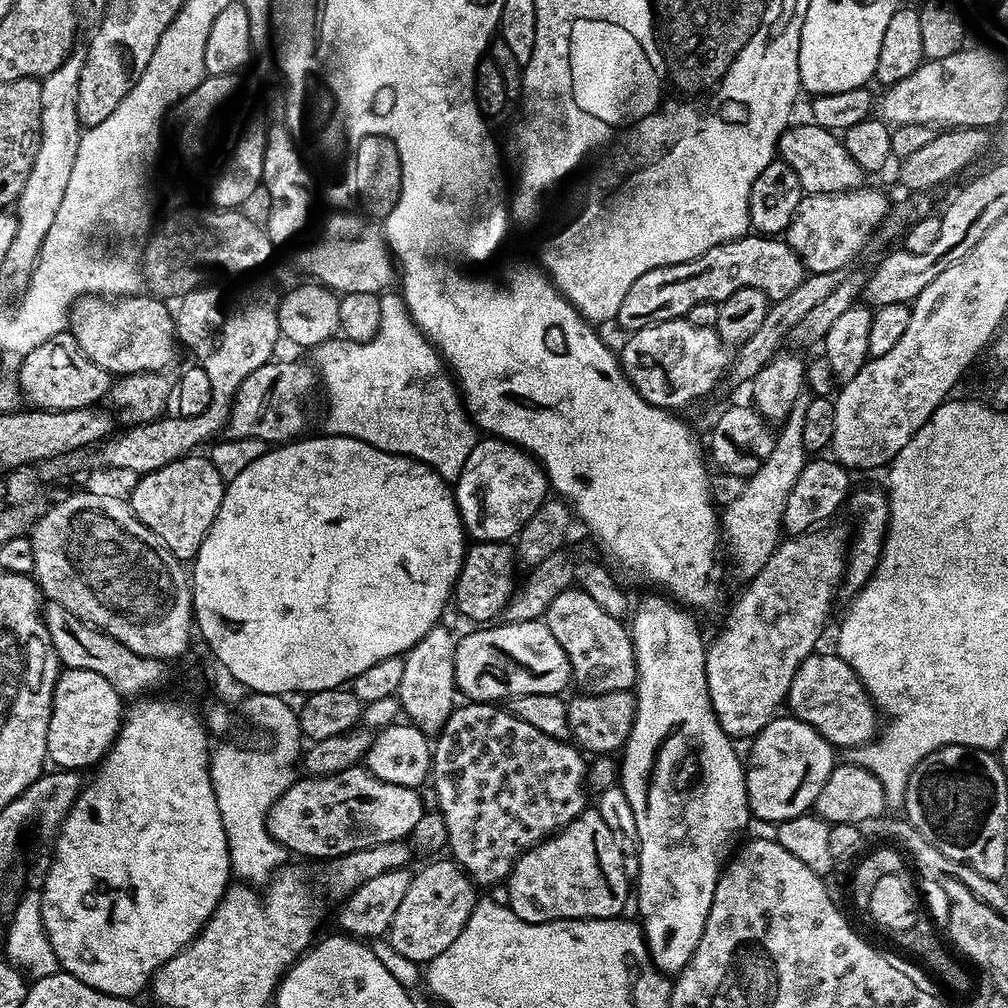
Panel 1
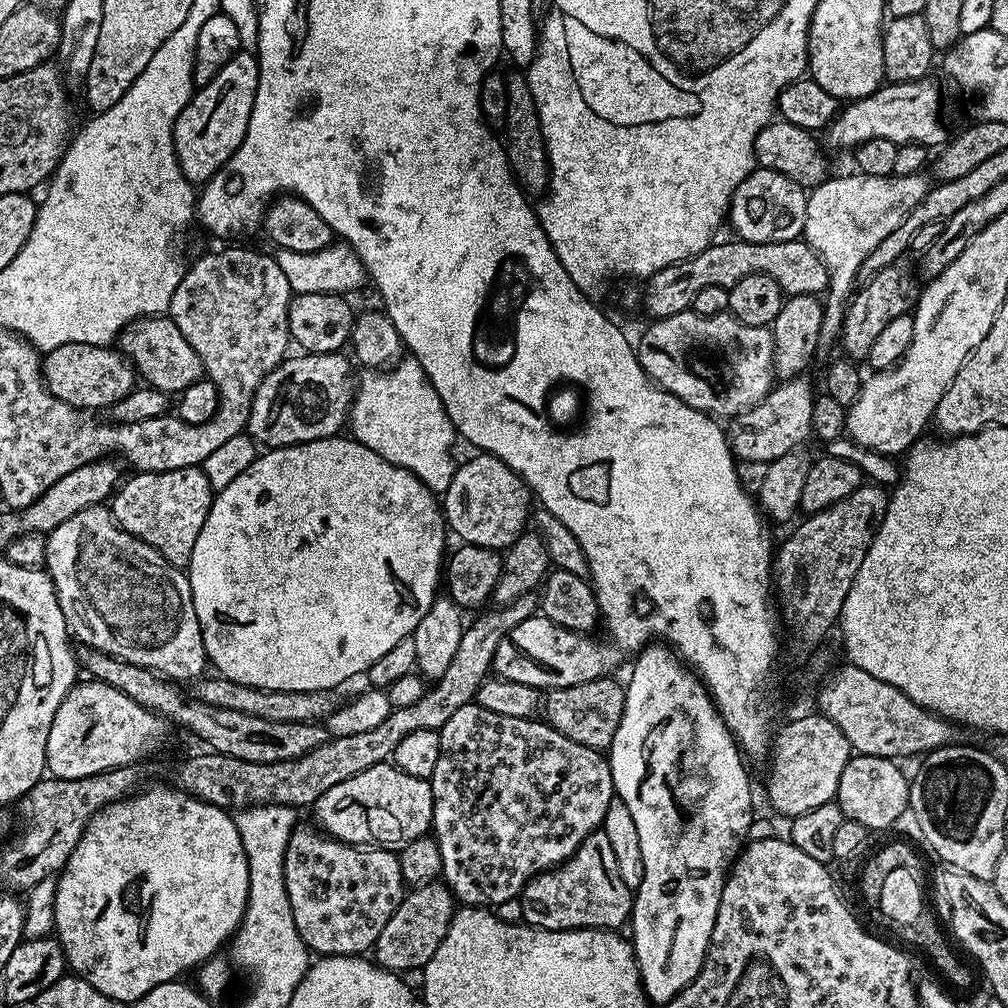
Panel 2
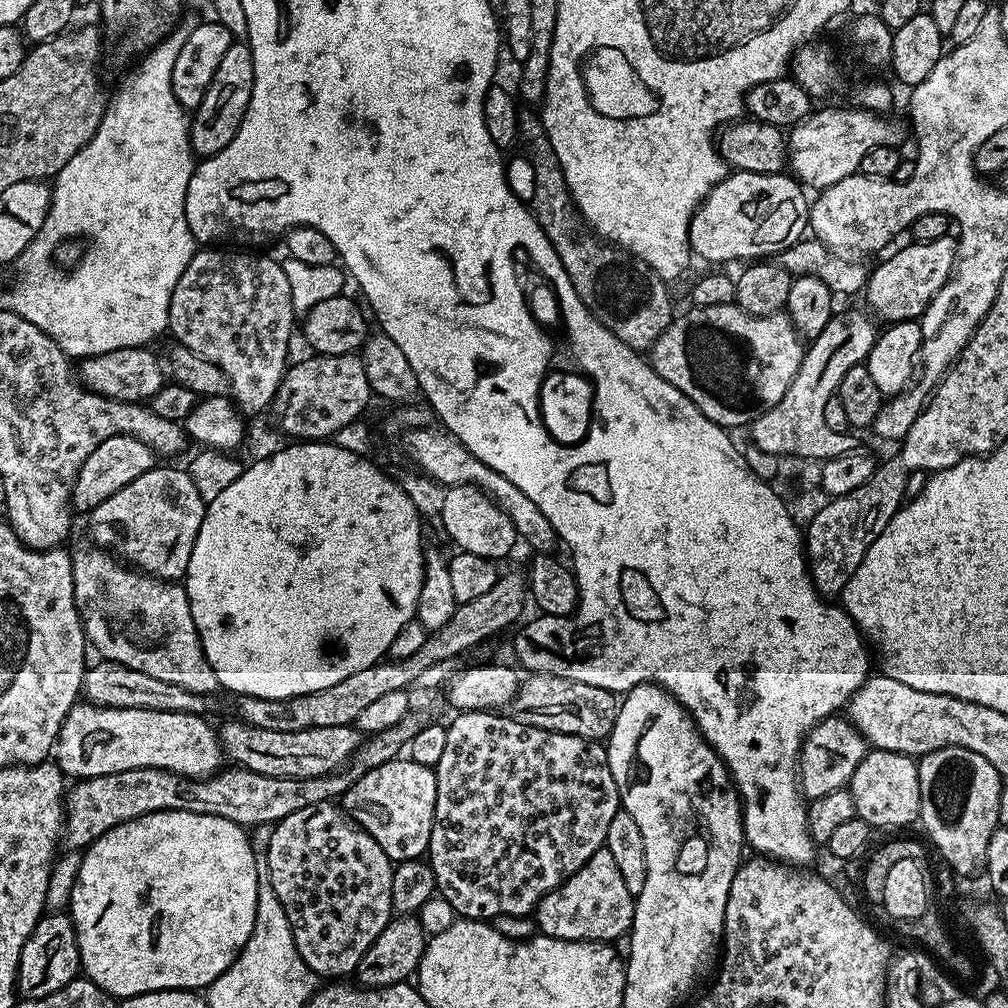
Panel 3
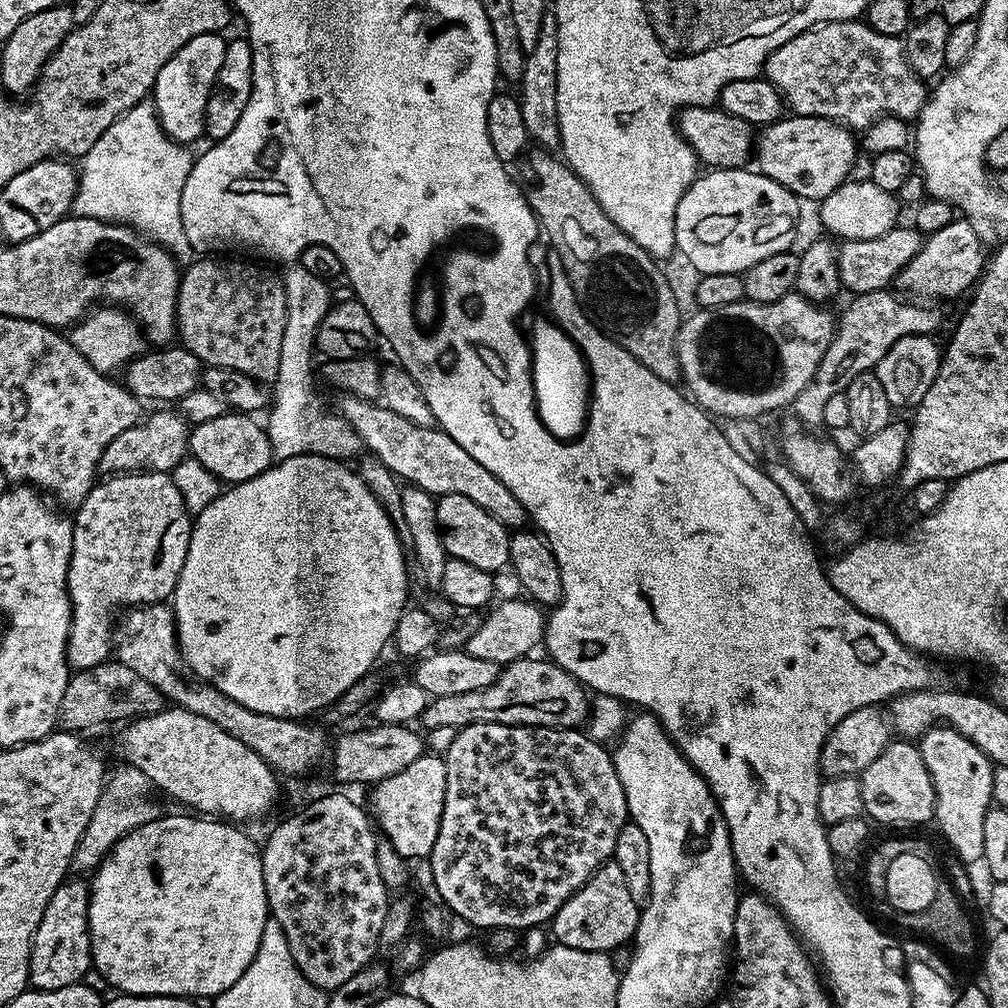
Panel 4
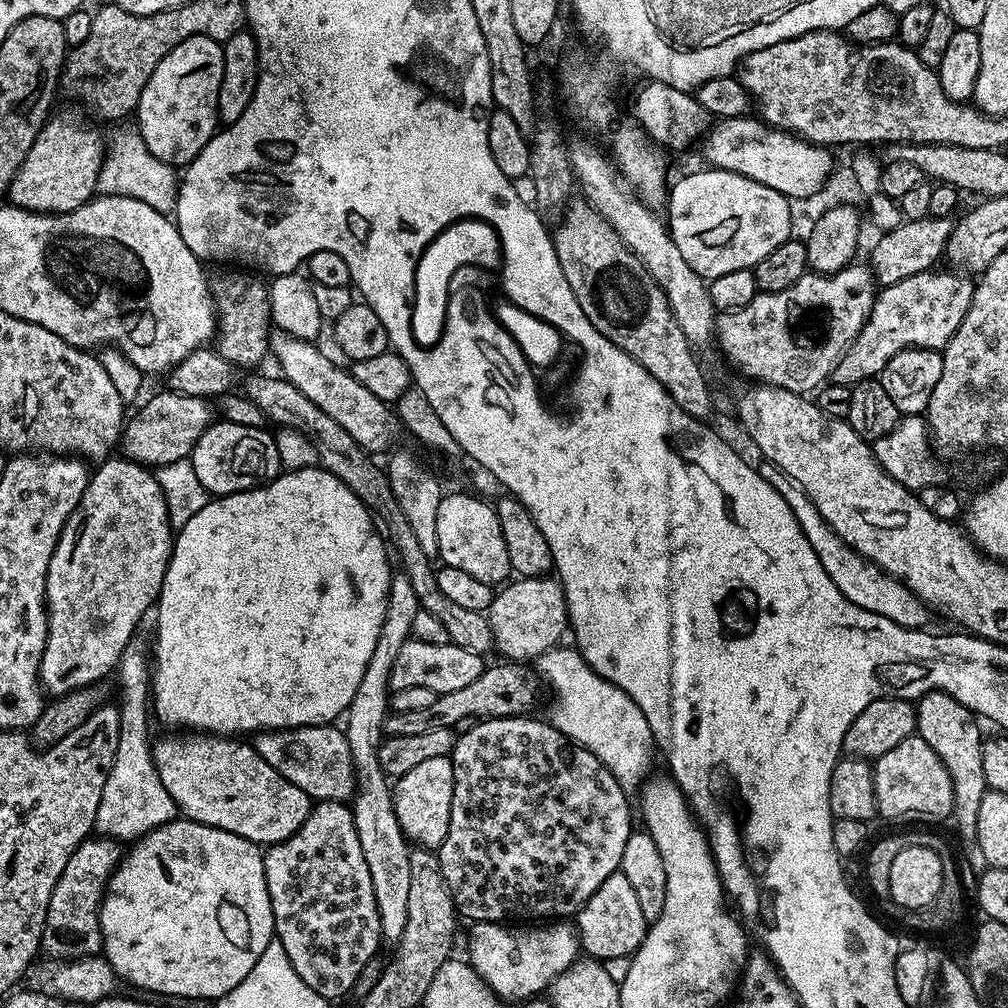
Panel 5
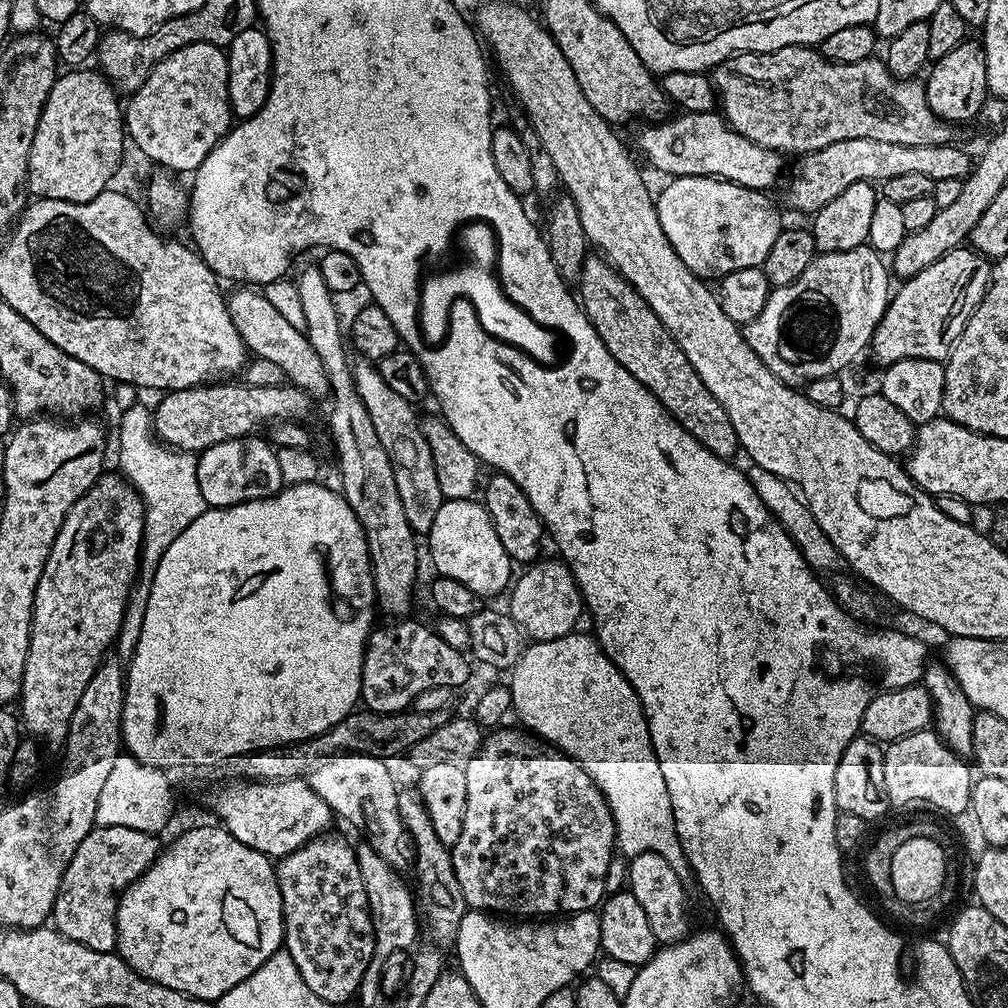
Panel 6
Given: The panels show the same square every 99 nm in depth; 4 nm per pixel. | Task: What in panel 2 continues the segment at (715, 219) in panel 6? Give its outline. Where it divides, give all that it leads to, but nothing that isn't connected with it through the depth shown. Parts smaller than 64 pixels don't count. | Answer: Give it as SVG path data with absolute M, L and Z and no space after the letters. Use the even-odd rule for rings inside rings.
M757 167L736 187L732 203L728 206L727 219L737 237L746 242L786 242L797 239L803 233L808 197L790 178L769 168Z

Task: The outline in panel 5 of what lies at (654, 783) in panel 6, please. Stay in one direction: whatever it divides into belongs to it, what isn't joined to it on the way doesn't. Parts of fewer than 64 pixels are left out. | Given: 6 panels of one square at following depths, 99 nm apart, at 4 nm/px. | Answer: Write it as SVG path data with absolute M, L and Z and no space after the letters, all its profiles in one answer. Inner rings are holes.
M555 646L534 660L535 671L547 691L552 691L550 722L567 740L590 750L624 789L639 789L653 771L654 741L646 714L638 710L638 702L626 690L597 674L575 647L562 647Z

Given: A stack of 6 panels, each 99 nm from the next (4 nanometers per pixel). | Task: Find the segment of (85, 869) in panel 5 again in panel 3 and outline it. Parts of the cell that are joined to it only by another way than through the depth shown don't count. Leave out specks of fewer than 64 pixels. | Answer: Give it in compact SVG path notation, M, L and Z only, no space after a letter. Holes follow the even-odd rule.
M53 912L41 916L30 938L26 938L22 946L16 971L16 987L19 995L26 1000L46 998L46 994L54 994L67 986L71 980L77 979L81 972L78 938L71 915Z

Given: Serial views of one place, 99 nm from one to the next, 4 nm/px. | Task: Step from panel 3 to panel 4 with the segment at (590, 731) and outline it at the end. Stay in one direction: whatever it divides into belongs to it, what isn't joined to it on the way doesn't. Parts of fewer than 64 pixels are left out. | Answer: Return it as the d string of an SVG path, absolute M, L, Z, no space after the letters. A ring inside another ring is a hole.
M523 658L500 669L498 678L482 690L467 694L446 694L429 699L419 723L425 729L454 726L462 729L471 724L525 724L528 728L579 729L590 715L590 696L583 684L551 659Z

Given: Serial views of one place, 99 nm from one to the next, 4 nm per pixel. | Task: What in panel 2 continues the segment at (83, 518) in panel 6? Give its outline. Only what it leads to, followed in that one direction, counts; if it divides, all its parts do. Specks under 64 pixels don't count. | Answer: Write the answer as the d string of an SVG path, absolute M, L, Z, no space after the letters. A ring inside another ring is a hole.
M203 467L166 470L165 472L136 472L127 480L128 477L117 487L111 497L112 517L120 523L122 530L126 530L132 536L137 536L142 542L155 546L175 568L187 569L190 558L194 554L194 542L198 542L202 522L206 522L206 514L214 499L212 487Z

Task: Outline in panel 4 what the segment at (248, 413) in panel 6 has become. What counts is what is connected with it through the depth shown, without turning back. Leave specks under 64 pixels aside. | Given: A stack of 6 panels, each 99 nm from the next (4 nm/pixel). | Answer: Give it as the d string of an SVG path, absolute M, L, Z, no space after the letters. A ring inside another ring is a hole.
M179 411L152 412L143 417L139 424L122 430L106 450L102 450L99 471L104 474L125 472L166 472L171 473L180 460L189 455L188 434L190 425Z

